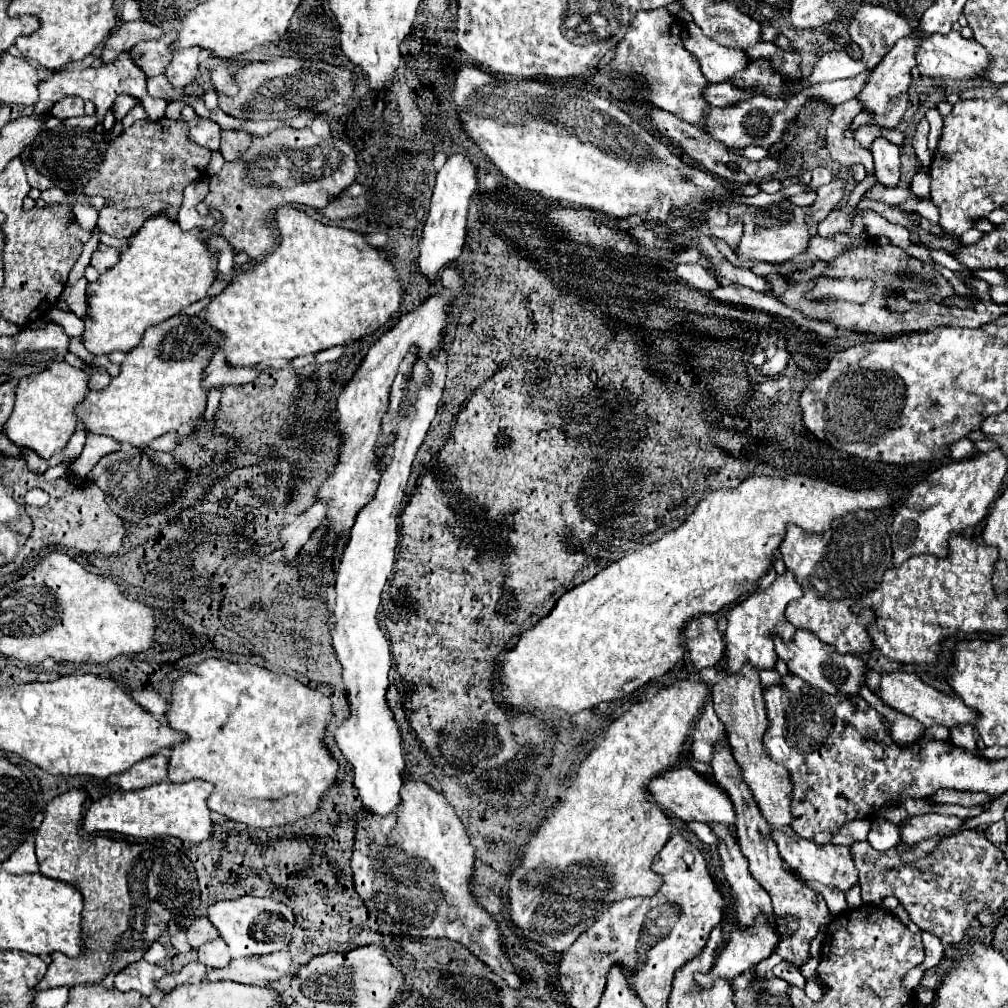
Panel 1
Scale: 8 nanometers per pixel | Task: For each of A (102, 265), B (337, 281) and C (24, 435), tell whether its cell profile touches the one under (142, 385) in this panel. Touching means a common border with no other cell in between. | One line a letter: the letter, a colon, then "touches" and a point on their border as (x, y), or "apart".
A: apart
B: touches (213, 328)
C: touches (76, 405)

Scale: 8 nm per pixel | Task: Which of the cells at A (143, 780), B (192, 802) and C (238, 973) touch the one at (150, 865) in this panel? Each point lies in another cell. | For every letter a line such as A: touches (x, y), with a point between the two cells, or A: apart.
A: apart
B: touches (81, 823)
C: apart

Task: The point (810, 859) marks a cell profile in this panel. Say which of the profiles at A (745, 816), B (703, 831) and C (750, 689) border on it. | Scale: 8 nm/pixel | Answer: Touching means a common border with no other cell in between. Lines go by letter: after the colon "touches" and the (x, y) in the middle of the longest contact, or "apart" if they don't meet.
A: touches (782, 857)
B: apart
C: touches (785, 834)

